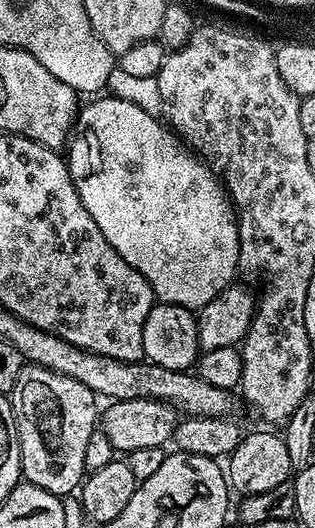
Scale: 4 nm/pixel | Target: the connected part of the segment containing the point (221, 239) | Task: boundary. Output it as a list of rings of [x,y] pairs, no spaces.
[[[97,96],[94,102],[89,102],[77,111],[77,120],[69,135],[67,143],[67,165],[69,175],[79,192],[79,200],[83,200],[83,206],[87,212],[91,212],[91,220],[99,224],[99,232],[107,236],[107,244],[135,268],[135,272],[142,274],[153,289],[153,297],[157,302],[166,302],[182,306],[188,310],[197,312],[202,306],[207,305],[219,292],[223,292],[234,281],[233,273],[238,273],[237,257],[239,256],[239,232],[237,231],[238,211],[227,193],[222,179],[214,174],[212,169],[192,149],[186,148],[176,133],[160,117],[148,115],[138,104],[129,103],[127,100],[112,96]]]

